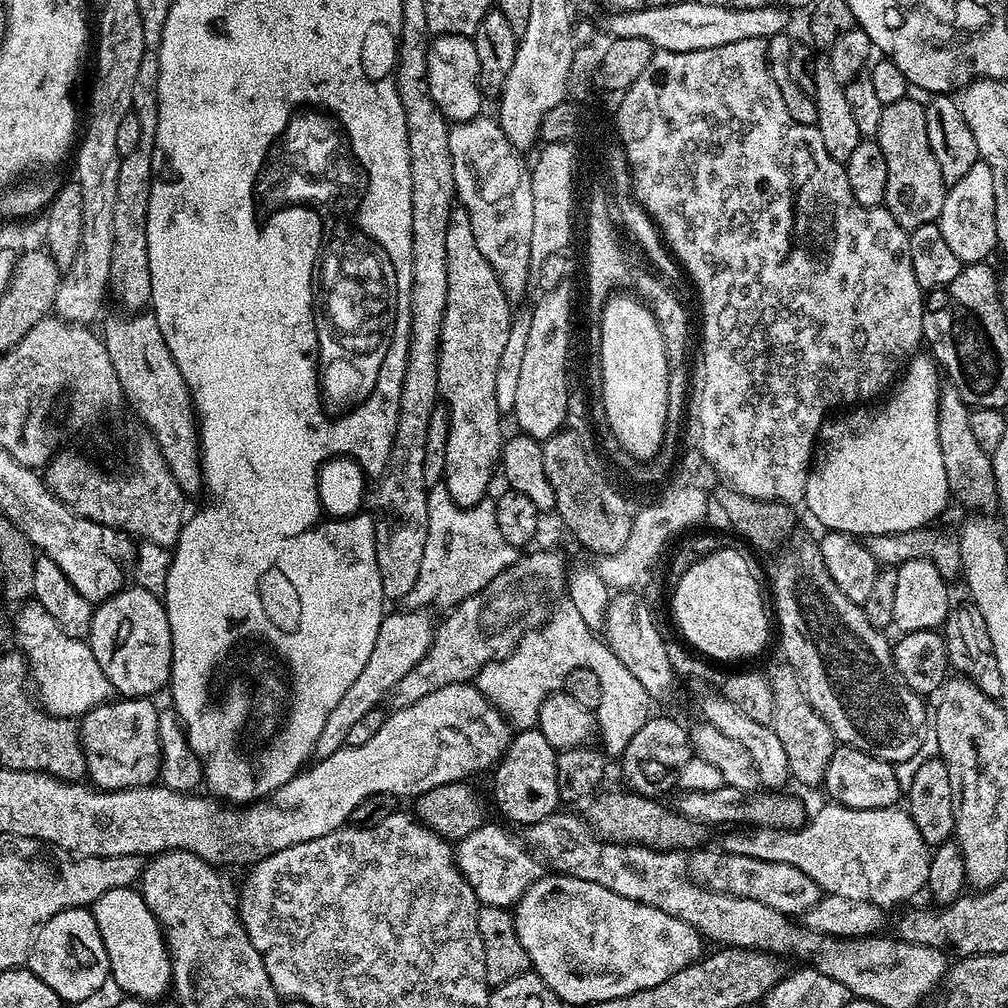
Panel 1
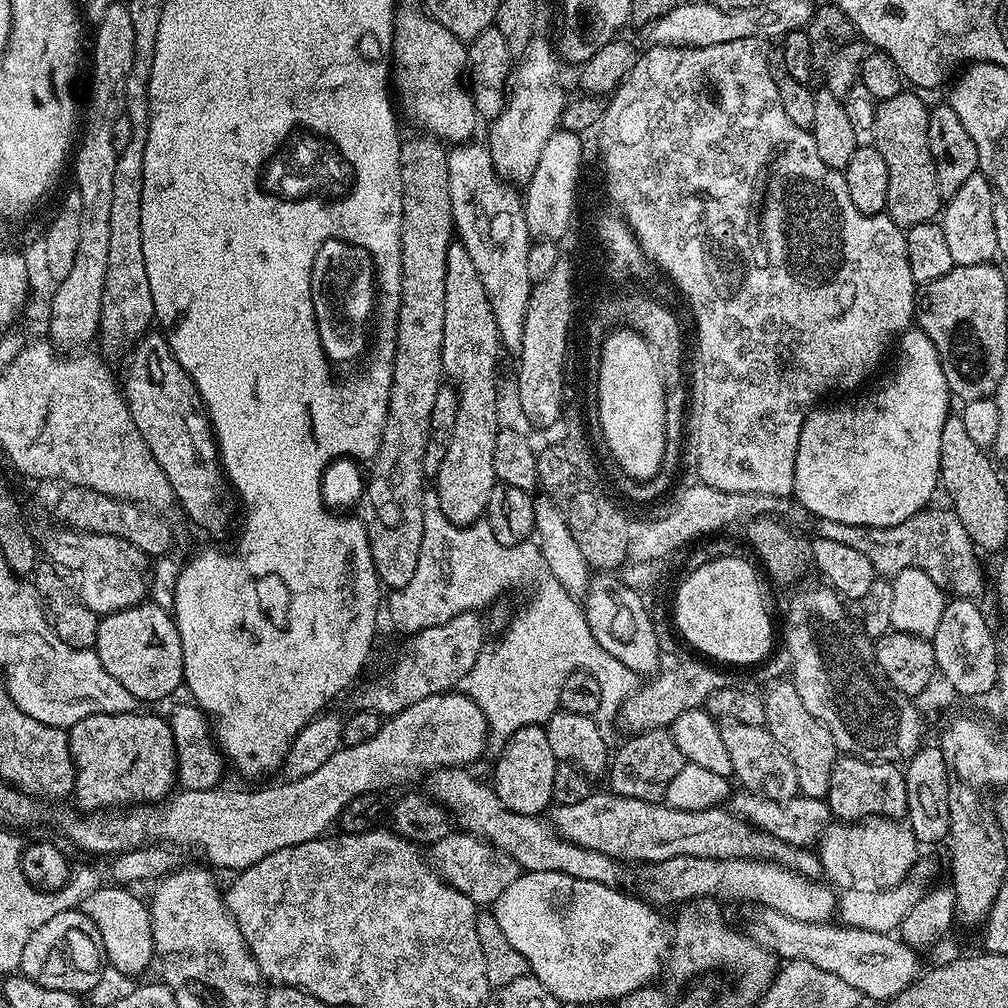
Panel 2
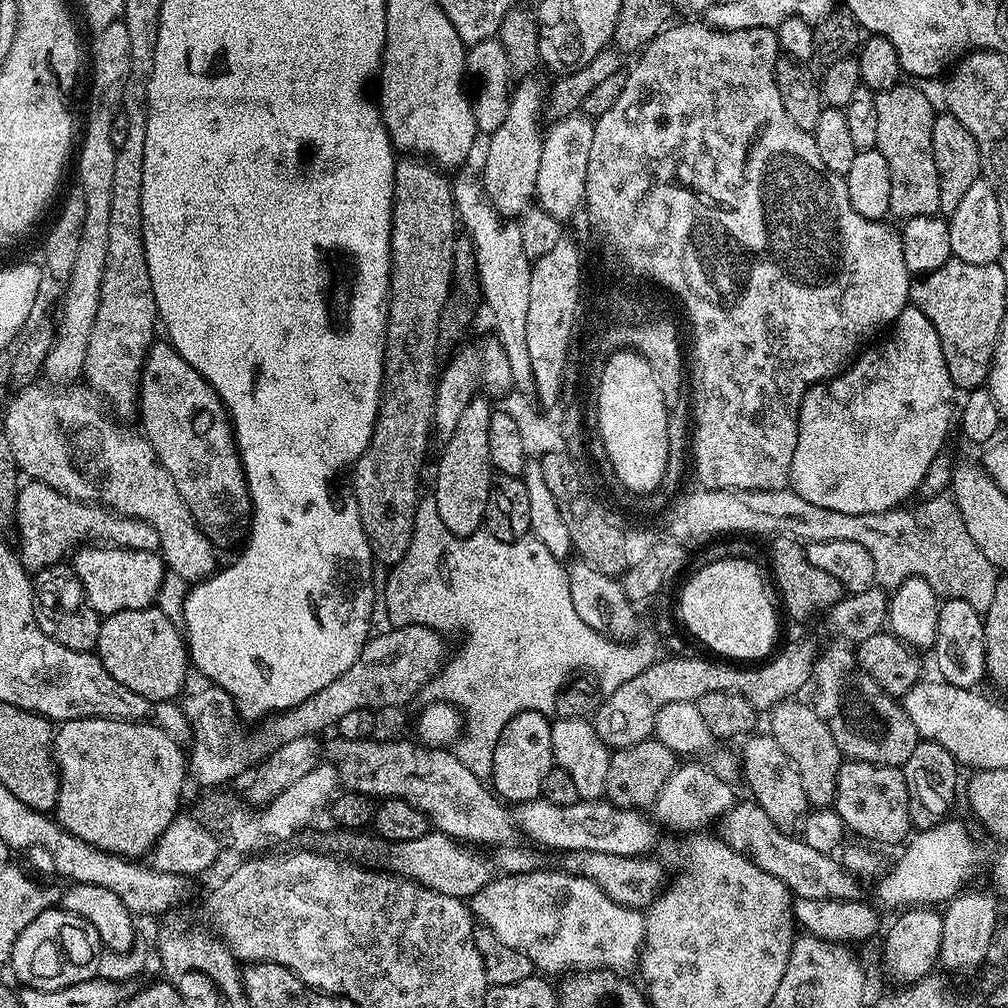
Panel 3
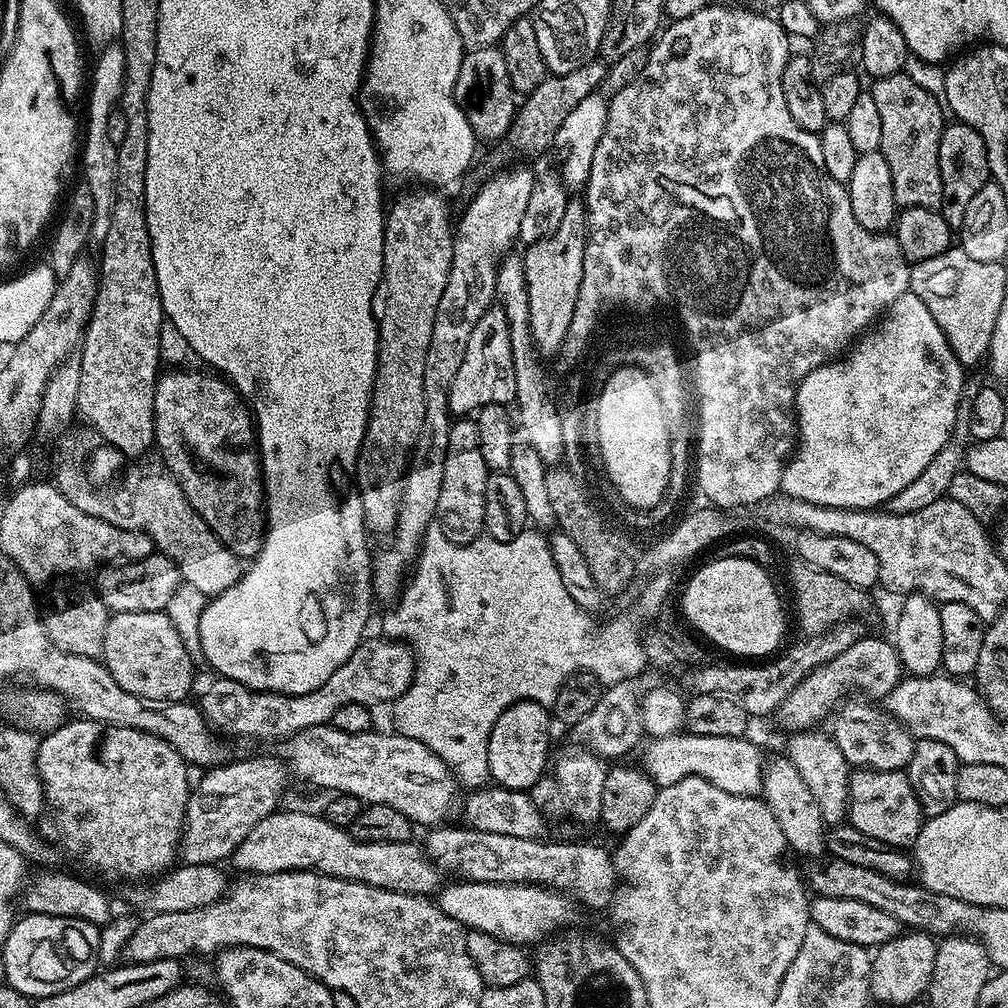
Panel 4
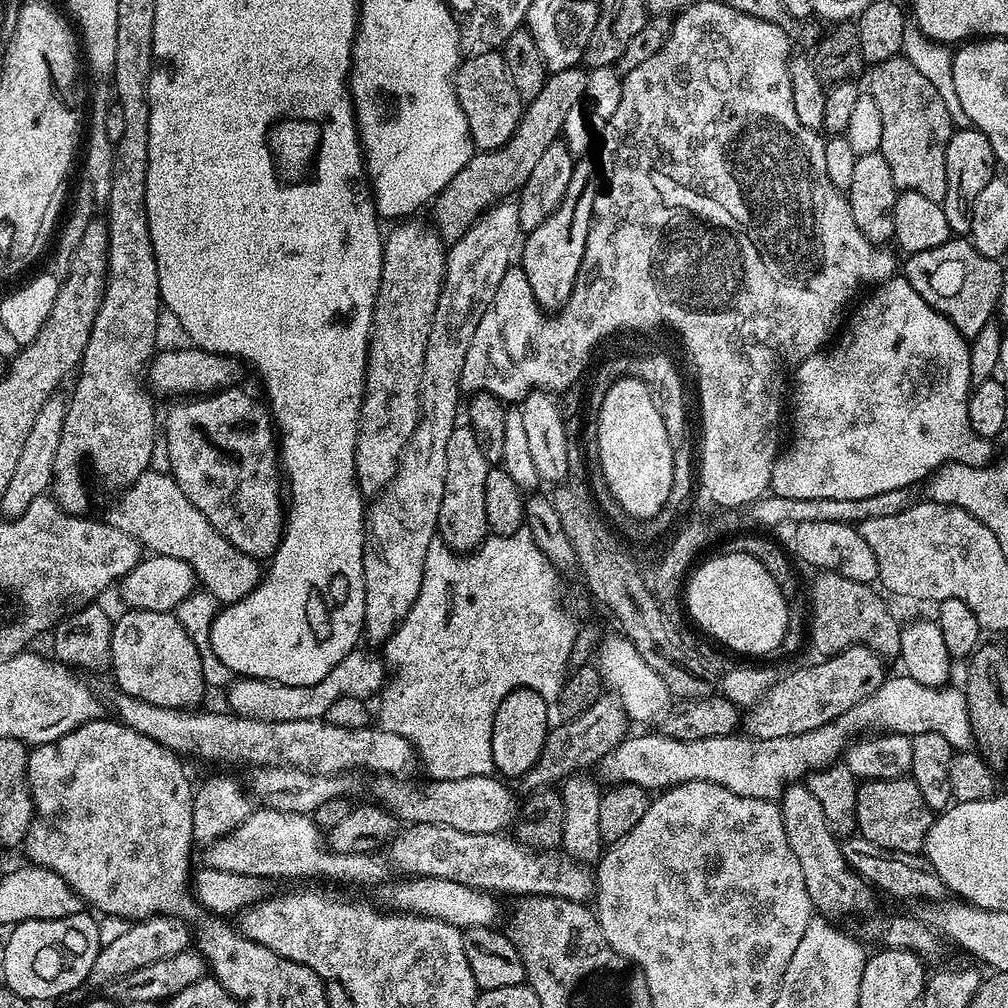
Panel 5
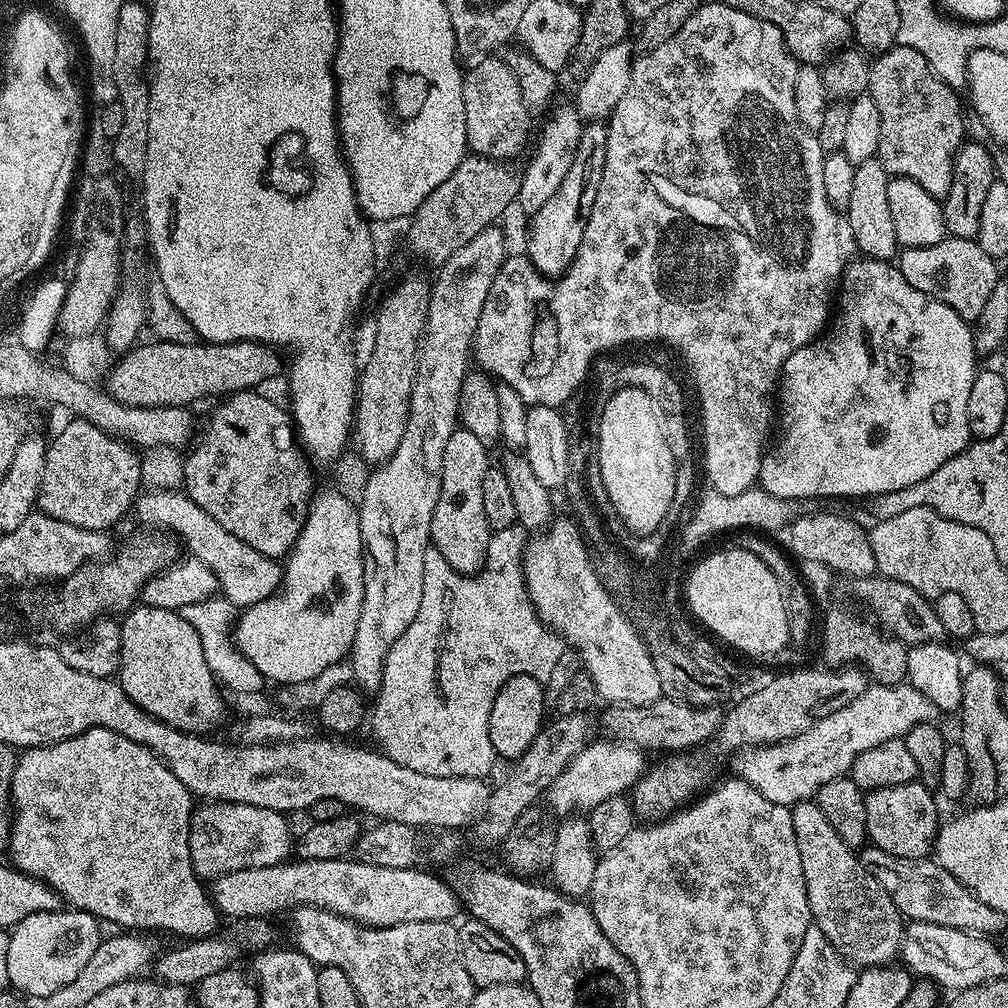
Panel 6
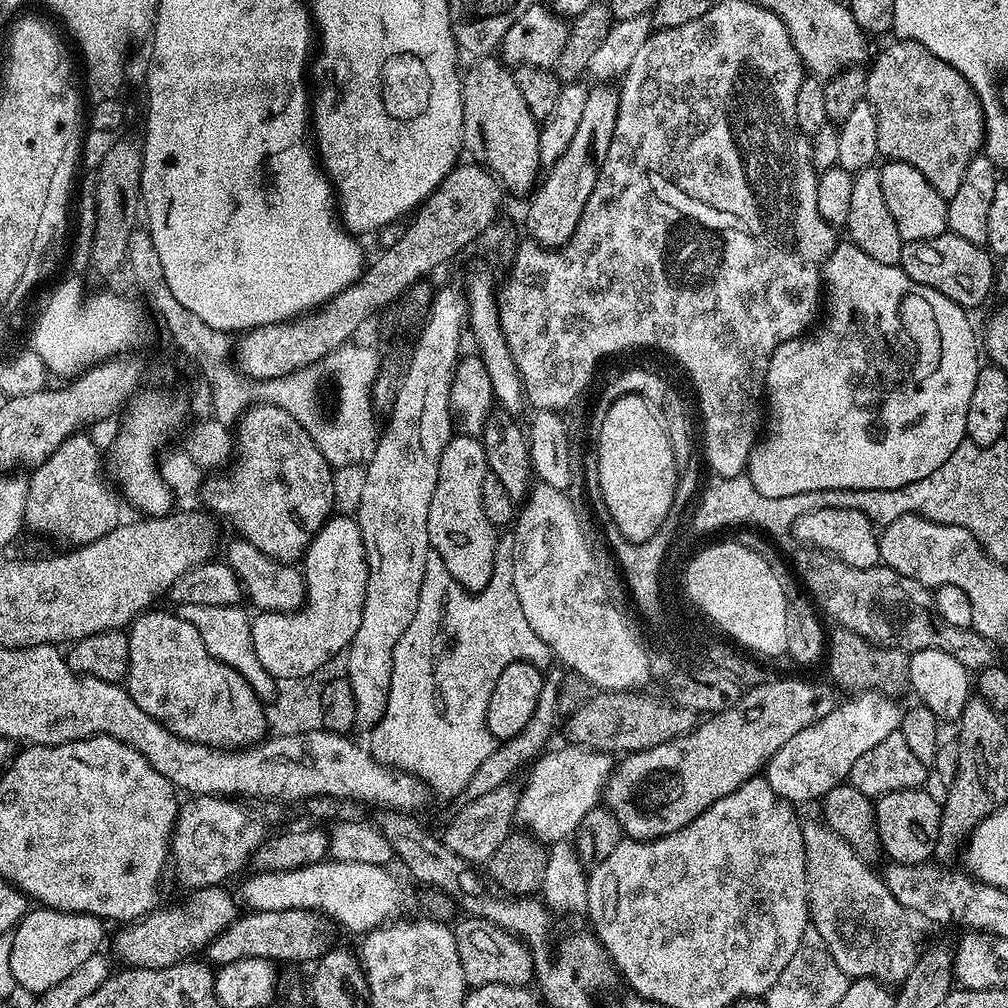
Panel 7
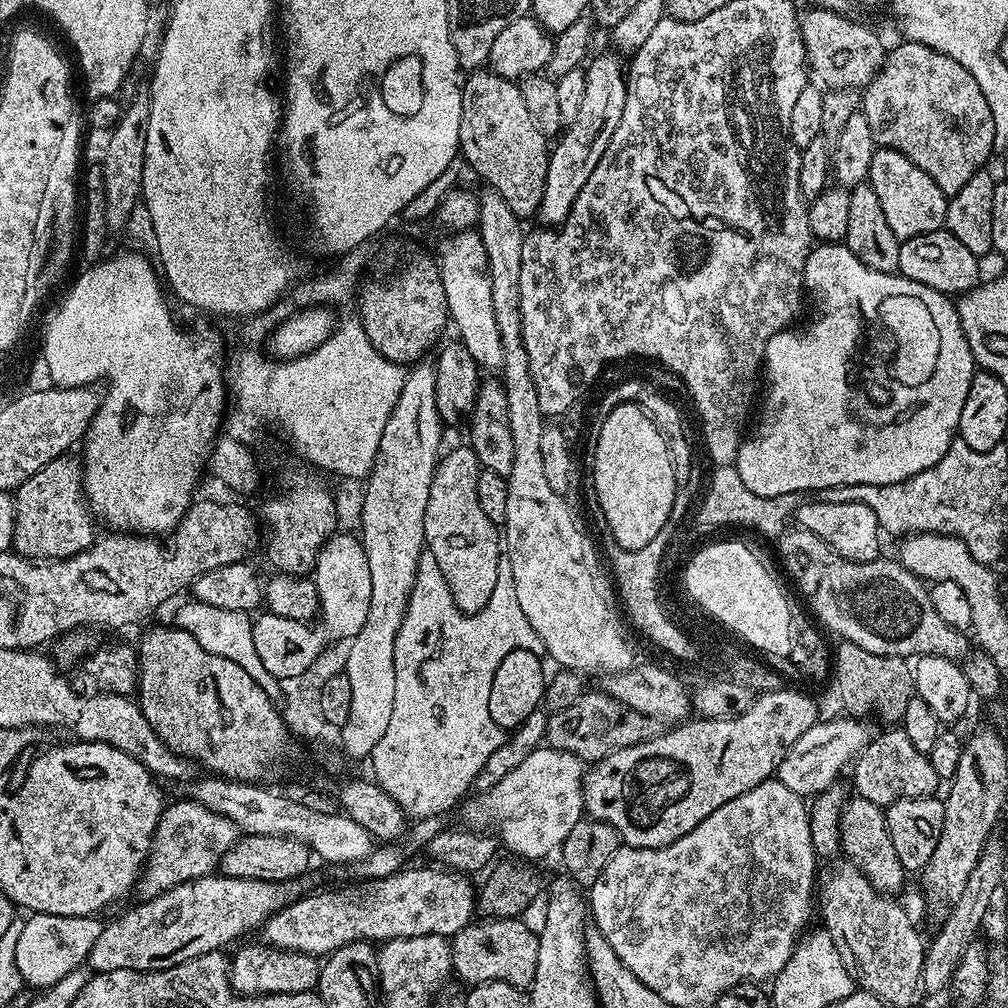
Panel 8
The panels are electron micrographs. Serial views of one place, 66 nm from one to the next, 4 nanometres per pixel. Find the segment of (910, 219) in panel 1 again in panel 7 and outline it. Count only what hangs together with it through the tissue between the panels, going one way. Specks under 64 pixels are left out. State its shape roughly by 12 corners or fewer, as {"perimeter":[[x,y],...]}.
{"perimeter":[[893,39],[867,69],[878,153],[954,198],[984,105],[942,58]]}

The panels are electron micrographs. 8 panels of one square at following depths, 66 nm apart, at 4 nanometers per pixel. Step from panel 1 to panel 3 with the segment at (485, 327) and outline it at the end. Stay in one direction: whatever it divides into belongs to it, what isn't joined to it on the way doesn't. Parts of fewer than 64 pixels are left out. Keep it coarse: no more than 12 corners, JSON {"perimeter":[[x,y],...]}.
{"perimeter":[[473,398],[443,441],[434,495],[455,536],[481,531],[494,408]]}

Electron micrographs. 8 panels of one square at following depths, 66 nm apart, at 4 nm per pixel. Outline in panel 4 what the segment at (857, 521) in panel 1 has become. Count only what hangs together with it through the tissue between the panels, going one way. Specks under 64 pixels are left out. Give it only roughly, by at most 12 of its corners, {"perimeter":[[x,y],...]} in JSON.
{"perimeter":[[903,292],[796,388],[783,495],[879,509],[966,369]]}

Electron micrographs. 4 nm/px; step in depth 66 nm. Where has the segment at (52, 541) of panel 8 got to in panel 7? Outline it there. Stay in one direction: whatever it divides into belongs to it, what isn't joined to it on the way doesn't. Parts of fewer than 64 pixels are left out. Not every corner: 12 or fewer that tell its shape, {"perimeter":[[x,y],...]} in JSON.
{"perimeter":[[66,438],[27,477],[25,525],[68,546],[122,522],[100,448]]}

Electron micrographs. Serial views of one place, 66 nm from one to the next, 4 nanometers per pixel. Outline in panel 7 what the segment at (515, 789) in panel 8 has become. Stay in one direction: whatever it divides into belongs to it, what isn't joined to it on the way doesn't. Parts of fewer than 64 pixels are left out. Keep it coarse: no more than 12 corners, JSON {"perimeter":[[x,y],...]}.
{"perimeter":[[552,748],[531,765],[515,819],[568,840],[601,803],[614,760]]}

